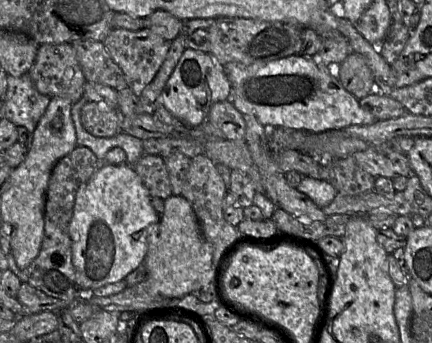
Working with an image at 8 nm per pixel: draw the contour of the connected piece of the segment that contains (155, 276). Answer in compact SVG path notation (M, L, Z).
M172 195L165 199L165 211L160 221L152 226L148 237L148 252L144 261L148 280L153 290L168 298L182 298L185 295L200 293L215 282L213 245L203 236L196 214L182 195Z

